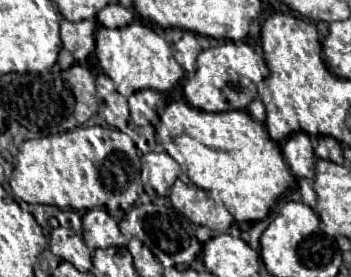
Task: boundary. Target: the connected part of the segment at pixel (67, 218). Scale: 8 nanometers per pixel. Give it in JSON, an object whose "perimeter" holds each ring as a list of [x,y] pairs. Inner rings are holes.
{"perimeter":[[[61,210],[56,215],[56,218],[61,226],[71,228],[76,234],[82,232],[82,220],[81,217],[75,211]]]}

